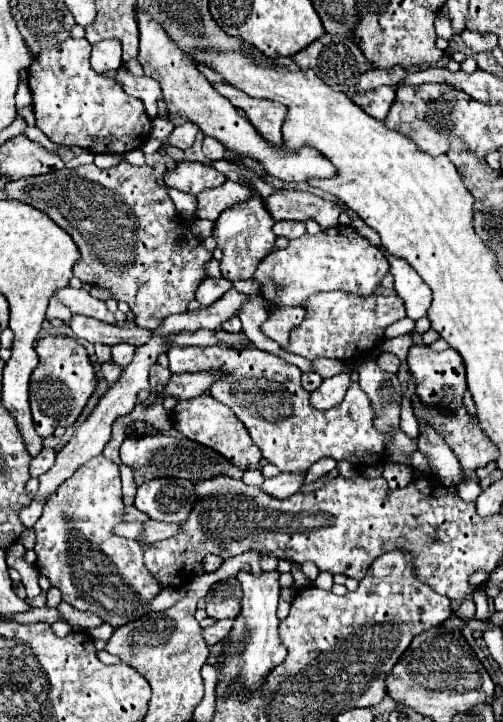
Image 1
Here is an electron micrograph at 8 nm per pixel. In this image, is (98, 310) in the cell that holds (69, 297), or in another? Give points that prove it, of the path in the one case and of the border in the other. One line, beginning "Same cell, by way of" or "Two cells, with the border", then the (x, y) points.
Same cell, by way of (83, 306)

